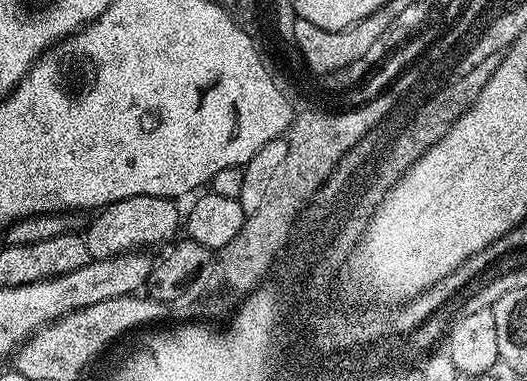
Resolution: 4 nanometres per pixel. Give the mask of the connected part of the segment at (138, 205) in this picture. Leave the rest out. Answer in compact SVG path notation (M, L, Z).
M135 195L131 199L123 199L116 201L110 205L106 205L104 209L96 214L97 217L90 225L89 230L83 233L85 242L87 243L87 251L90 258L102 261L108 257L119 257L123 253L132 253L134 251L144 250L145 245L161 245L164 241L172 242L179 233L179 217L177 221L177 205L176 200L168 197L156 197L155 195Z

